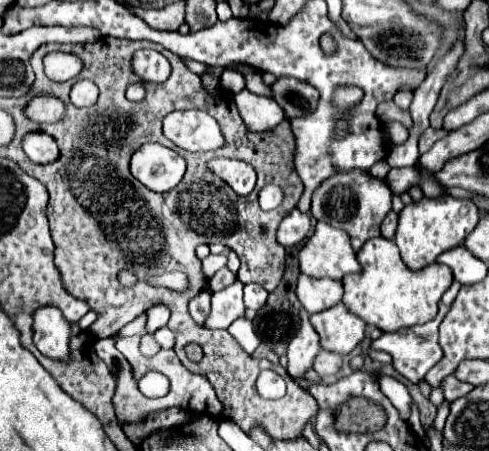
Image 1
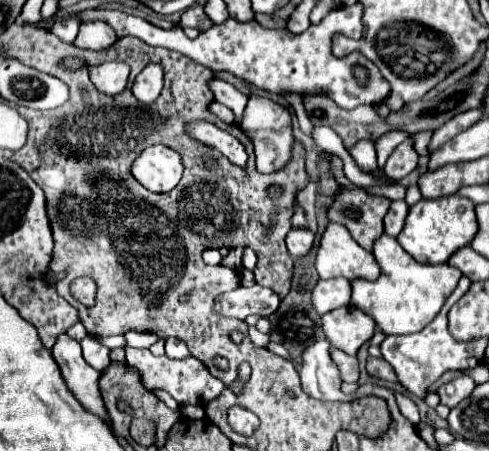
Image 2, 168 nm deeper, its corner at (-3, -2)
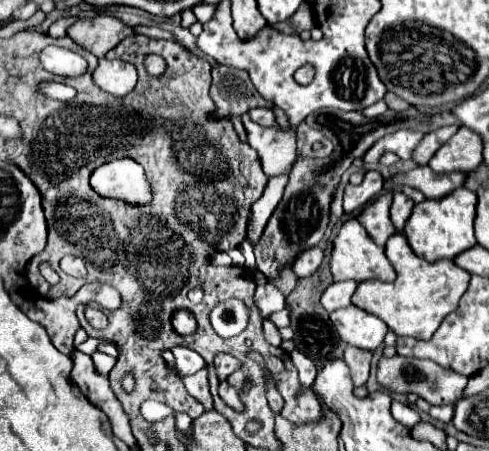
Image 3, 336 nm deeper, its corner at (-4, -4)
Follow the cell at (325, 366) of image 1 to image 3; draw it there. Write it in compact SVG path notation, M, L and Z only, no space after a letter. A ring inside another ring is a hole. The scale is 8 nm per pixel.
M353 346L345 348L343 354L345 364L351 368L351 380L355 386L363 386L369 378L369 368L371 368L371 352L359 350Z

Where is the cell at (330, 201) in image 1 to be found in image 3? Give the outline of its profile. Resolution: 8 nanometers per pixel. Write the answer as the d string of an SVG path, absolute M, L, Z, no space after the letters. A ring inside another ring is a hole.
M385 192L373 202L369 202L355 218L365 226L367 234L377 246L385 246L387 238L395 234L395 228L389 220L389 206L391 206L391 194Z

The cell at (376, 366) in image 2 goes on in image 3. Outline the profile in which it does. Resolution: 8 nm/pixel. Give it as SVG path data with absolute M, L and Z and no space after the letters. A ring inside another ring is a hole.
M393 356L393 358L381 358L377 364L377 382L393 392L409 394L415 392L429 404L455 404L463 398L463 390L467 386L467 376L461 374L451 374L449 370L439 370L435 362L419 360L419 358L403 358L403 356Z

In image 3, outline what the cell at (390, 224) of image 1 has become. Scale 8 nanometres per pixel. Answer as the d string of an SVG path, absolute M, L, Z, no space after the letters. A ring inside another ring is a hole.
M393 192L393 204L391 204L391 222L397 232L403 232L405 222L409 220L413 210L413 200L407 198L403 192Z

